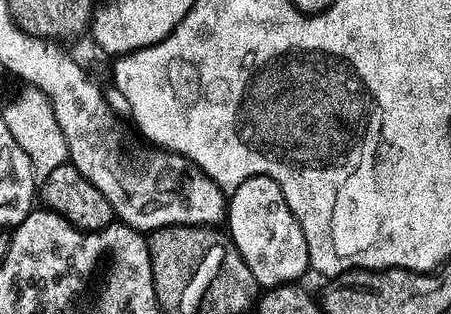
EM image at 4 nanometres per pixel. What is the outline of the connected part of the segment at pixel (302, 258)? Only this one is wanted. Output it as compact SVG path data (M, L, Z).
M269 177L246 179L231 194L226 218L227 232L236 250L246 259L250 271L254 271L257 286L265 290L299 282L299 277L309 272L310 251L306 247L306 235L282 195L282 187Z

